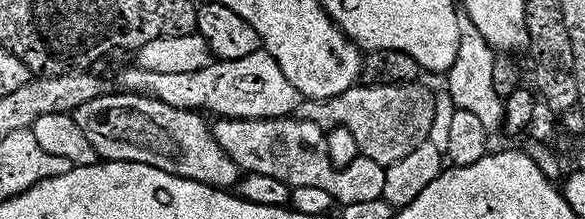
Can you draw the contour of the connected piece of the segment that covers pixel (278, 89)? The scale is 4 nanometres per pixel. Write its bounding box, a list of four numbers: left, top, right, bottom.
[119,49,305,119]

